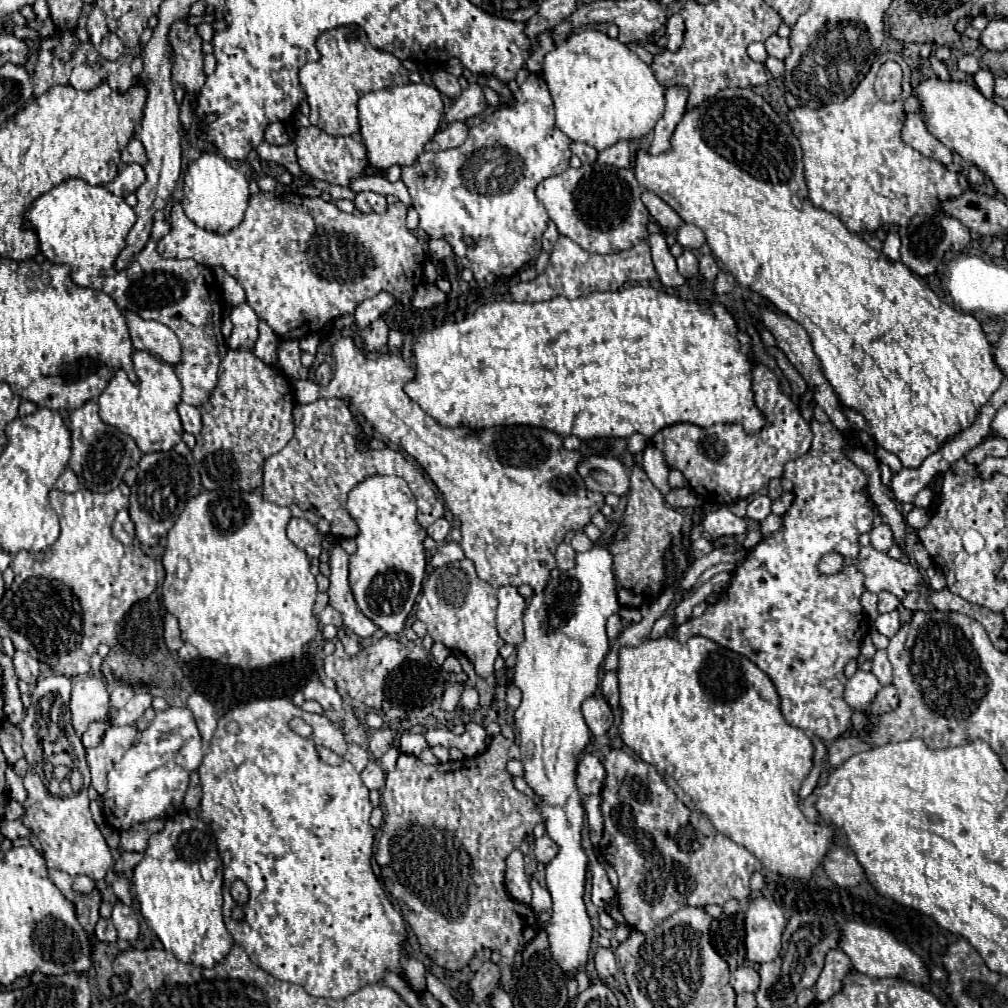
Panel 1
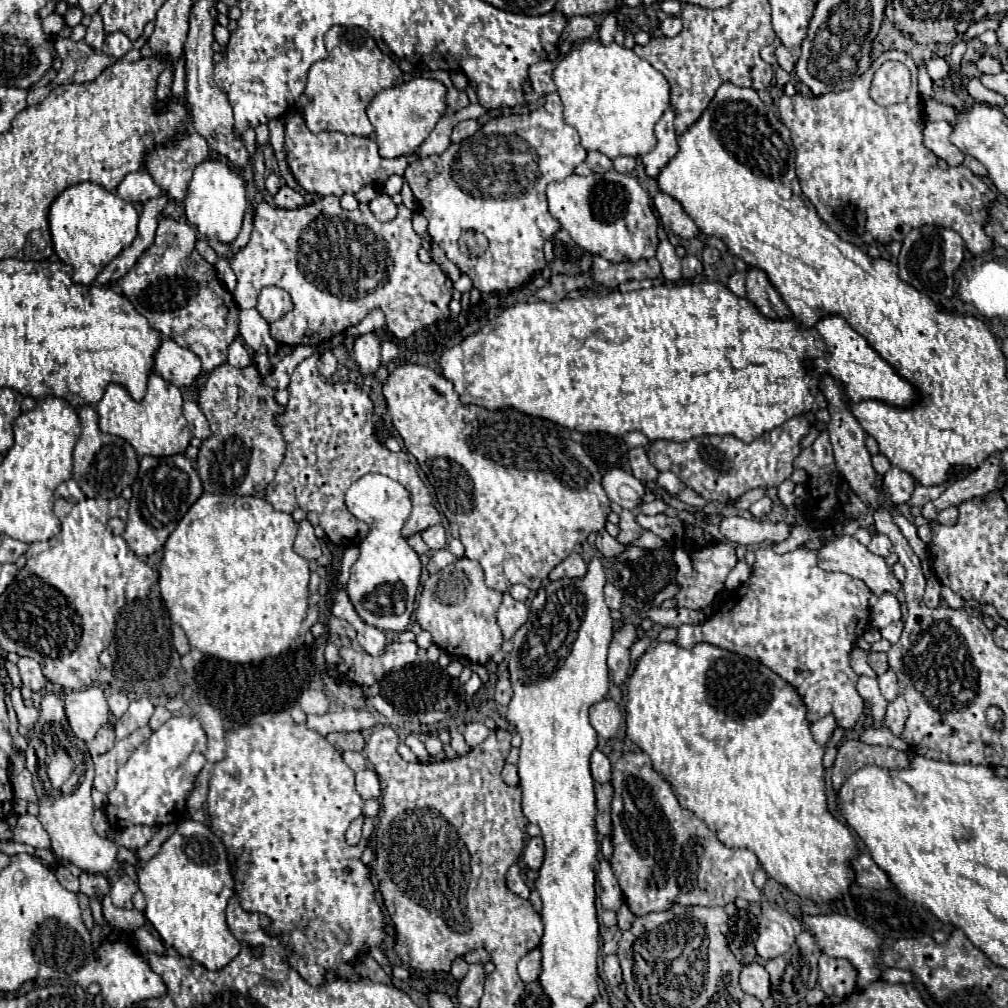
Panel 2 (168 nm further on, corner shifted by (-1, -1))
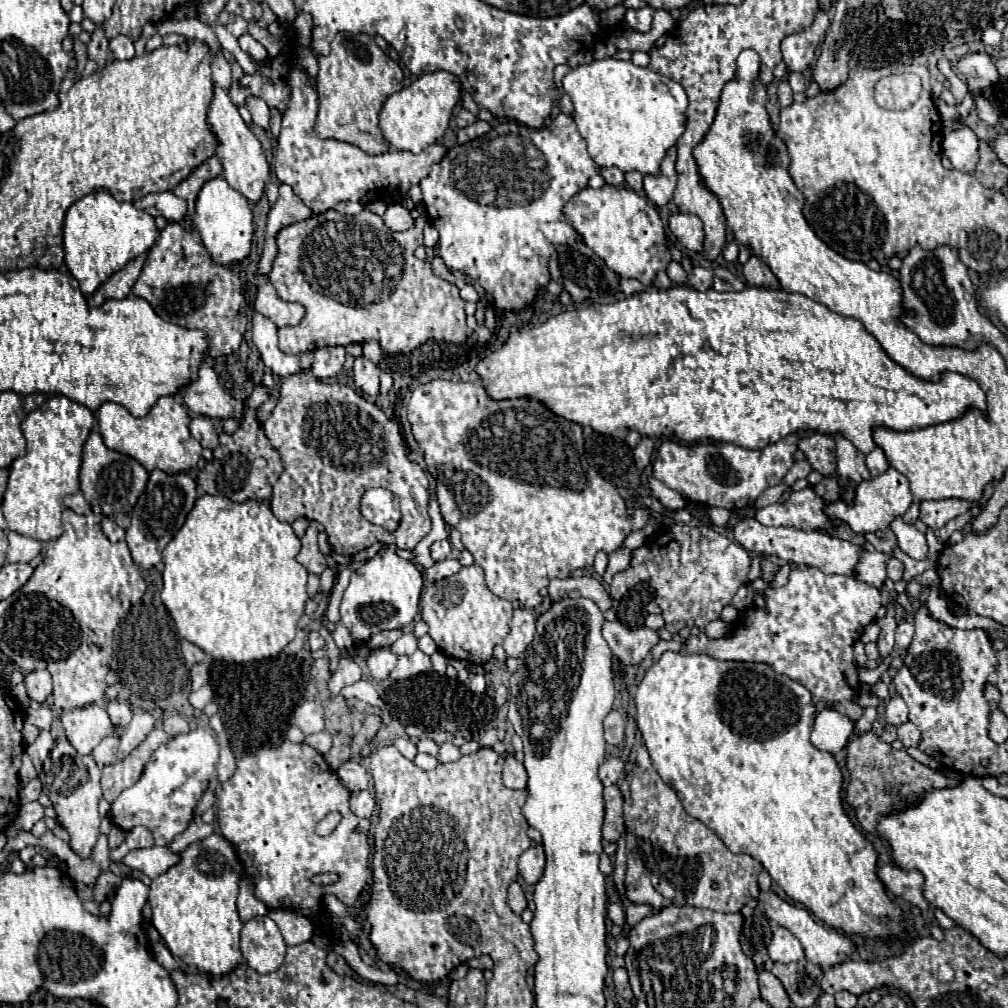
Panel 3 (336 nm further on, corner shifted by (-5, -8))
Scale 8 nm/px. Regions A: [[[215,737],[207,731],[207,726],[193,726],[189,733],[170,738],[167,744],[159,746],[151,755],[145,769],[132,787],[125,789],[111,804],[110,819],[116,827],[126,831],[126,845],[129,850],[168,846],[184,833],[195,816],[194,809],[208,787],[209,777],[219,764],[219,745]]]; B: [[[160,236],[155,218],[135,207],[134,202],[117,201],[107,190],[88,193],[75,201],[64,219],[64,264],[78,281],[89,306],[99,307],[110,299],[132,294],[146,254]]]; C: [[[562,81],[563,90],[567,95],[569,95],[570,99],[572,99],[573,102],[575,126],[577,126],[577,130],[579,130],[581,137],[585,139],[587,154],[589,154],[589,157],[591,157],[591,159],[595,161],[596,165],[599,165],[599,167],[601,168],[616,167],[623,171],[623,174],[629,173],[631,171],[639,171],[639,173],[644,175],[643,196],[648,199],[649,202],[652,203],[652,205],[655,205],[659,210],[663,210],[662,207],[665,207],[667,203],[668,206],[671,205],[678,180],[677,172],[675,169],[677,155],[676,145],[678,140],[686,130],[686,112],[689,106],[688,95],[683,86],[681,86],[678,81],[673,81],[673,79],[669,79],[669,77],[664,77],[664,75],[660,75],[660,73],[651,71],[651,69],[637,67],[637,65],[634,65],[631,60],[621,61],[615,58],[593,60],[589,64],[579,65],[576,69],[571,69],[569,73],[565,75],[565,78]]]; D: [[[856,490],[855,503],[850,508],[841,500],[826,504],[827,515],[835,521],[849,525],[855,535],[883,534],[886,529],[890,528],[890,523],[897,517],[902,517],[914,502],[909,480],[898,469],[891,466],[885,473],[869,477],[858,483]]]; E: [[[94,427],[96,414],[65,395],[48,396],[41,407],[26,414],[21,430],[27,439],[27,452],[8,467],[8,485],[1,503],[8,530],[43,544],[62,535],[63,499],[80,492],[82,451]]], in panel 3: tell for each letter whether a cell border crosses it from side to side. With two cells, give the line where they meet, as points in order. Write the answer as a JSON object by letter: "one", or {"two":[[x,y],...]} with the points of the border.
{"A":{"two":[[126,831],[133,826],[142,825],[150,832],[155,844]]},"B":{"two":[[145,254],[140,254],[133,260],[130,260],[86,296]]},"C":{"two":[[675,147],[673,146],[666,153],[657,174],[646,174],[644,176]]},"D":"one","E":"one"}

